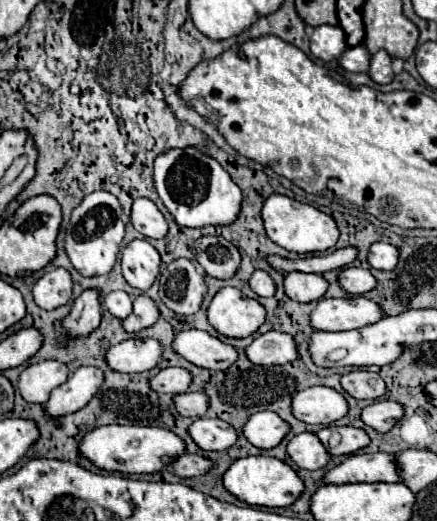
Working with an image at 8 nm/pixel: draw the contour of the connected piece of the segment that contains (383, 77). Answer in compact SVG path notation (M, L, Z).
M378 51L372 55L372 67L370 67L370 77L380 83L386 85L394 79L394 71L392 71L392 57L388 55L388 51Z

